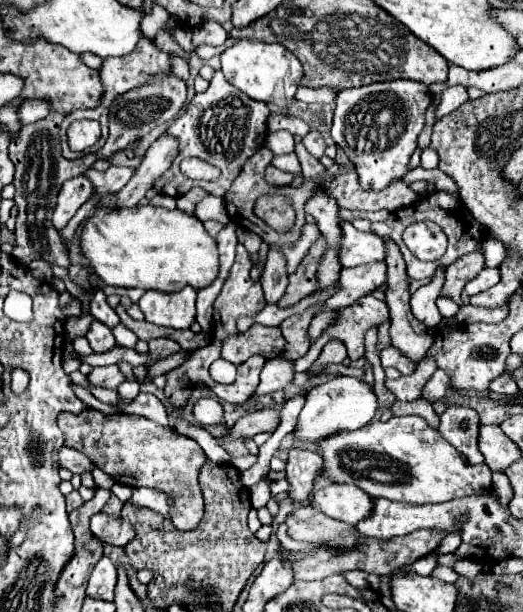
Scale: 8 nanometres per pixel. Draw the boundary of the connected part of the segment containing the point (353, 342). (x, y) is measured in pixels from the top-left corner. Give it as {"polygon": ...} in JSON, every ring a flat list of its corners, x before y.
{"polygon":[[372,295,362,297,362,301,356,301,354,305,340,309,336,313,336,319,332,325,326,327,326,331,318,337,318,341,312,345,312,349,296,361,296,371,306,371,320,355,324,343,330,337,338,337,346,343,348,357,360,359,364,355,364,333,372,325,380,325,388,319,388,305,384,301,374,299]]}

